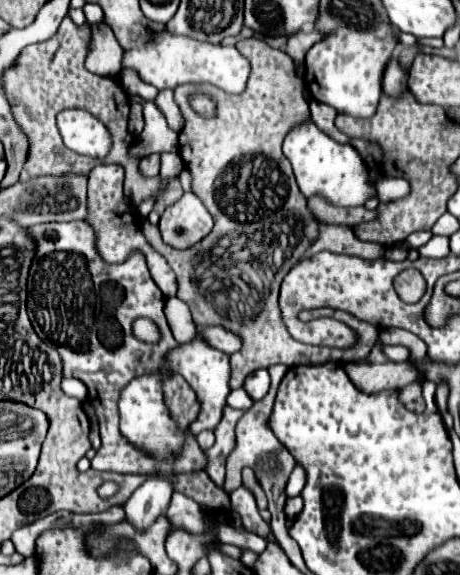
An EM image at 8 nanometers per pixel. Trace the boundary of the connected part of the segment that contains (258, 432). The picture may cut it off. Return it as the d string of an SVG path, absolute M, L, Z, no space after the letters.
M269 370L271 374L271 390L269 394L255 402L237 422L237 444L231 452L231 456L227 456L227 478L225 478L225 490L231 492L233 488L242 485L242 470L245 466L253 468L259 484L263 486L267 500L269 500L269 512L271 512L271 520L285 520L285 502L287 502L287 494L285 494L285 484L289 480L289 474L295 468L295 458L291 456L291 452L277 440L277 436L273 434L271 426L269 426L269 416L275 404L275 394L277 394L277 386L281 382L281 378L285 376L287 370Z

